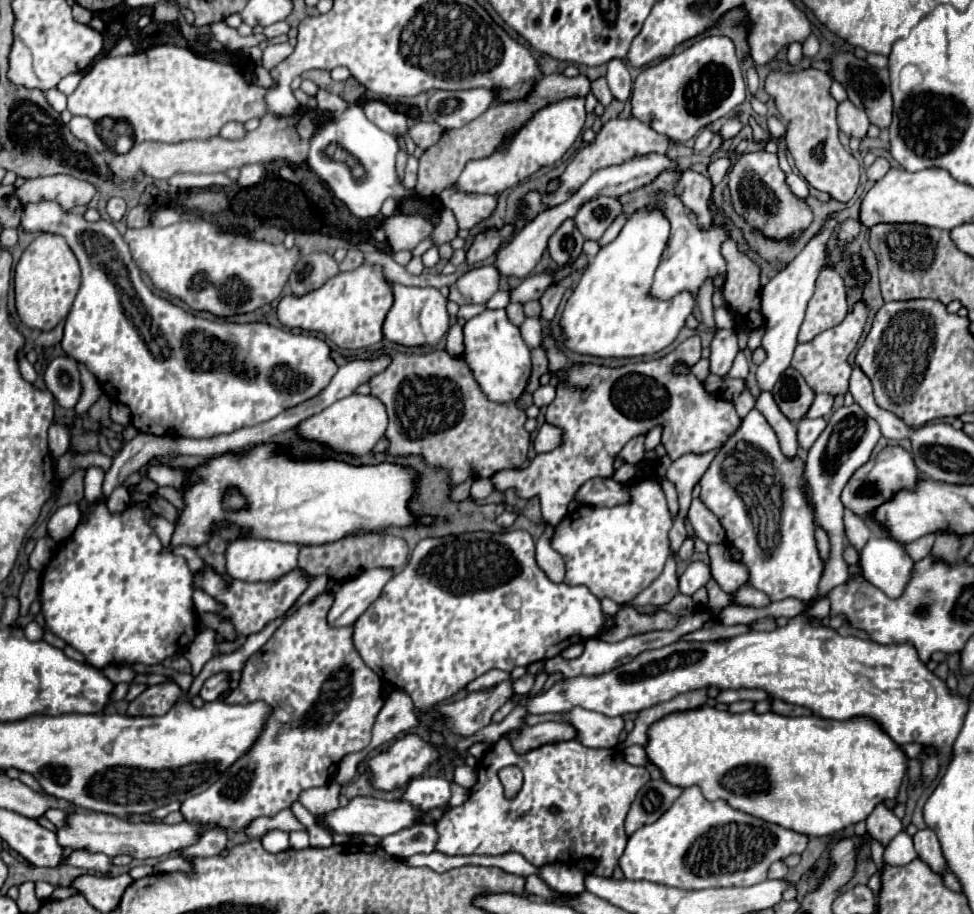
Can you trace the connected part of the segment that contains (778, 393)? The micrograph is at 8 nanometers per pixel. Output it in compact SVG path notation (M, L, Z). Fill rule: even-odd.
M787 368L773 390L773 398L779 410L791 422L799 422L807 414L807 408L811 408L811 400L815 398L815 392L811 390L811 386L807 386L807 382L797 370Z

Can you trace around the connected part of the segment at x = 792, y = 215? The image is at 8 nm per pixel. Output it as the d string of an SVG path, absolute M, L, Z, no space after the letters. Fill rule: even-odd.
M765 150L743 154L737 158L733 170L729 172L729 192L735 212L769 238L781 240L787 236L797 236L813 220L813 214L805 206L805 202L791 194L791 190L787 188L785 174L777 164L777 156Z

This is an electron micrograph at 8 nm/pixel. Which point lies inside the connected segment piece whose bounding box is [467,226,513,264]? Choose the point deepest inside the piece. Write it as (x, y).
(485, 244)

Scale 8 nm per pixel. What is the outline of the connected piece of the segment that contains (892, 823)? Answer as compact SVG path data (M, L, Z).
M879 804L871 816L867 818L867 832L871 838L879 840L883 846L889 844L889 840L899 834L903 830L903 824L901 820L889 810L885 808L885 804Z

